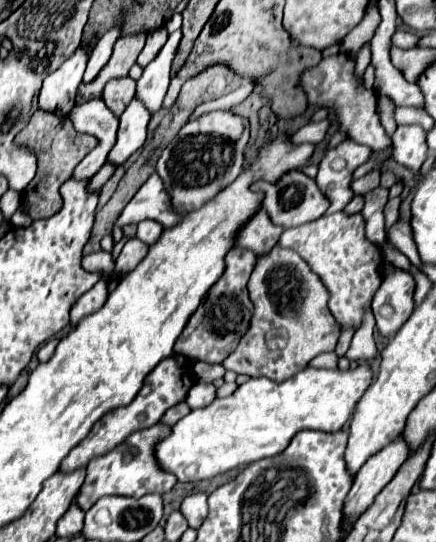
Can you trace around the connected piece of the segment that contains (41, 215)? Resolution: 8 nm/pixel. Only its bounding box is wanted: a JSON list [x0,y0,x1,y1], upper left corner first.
[16,111,98,219]

